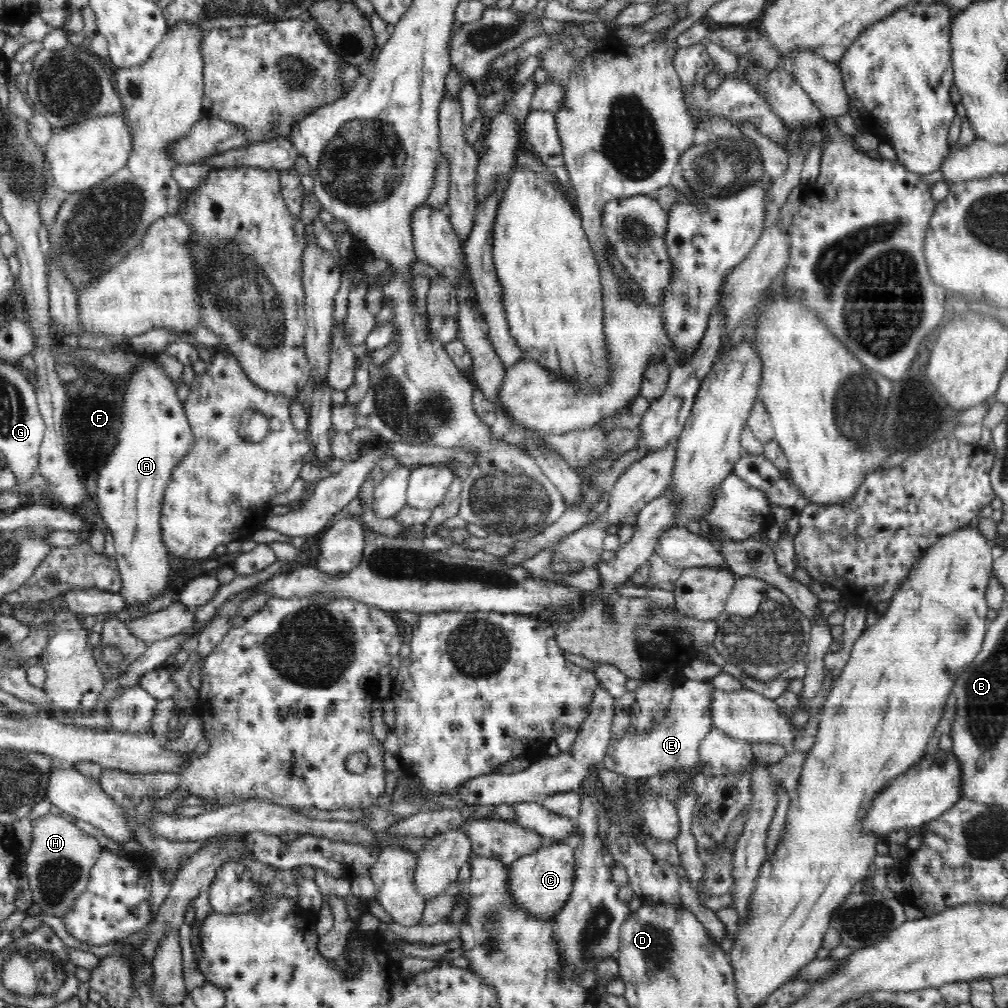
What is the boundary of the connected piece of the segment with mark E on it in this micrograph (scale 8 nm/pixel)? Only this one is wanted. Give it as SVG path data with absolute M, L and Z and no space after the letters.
M688 679L680 687L673 688L671 704L663 721L652 727L651 731L640 734L639 731L628 729L623 737L610 739L600 765L632 780L658 776L672 770L694 770L700 765L701 740L714 727L710 718L711 688L710 682Z

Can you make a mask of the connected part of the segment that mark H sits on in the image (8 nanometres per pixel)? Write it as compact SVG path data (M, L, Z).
M48 812L32 826L32 843L24 862L32 900L42 909L41 913L64 919L74 909L76 899L87 890L92 867L104 848L95 837L78 829L73 820L63 814Z

